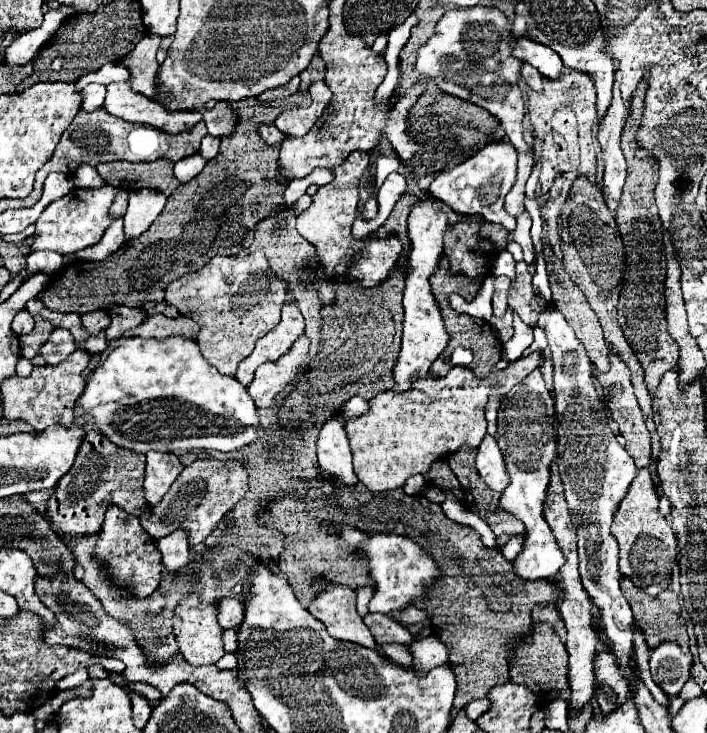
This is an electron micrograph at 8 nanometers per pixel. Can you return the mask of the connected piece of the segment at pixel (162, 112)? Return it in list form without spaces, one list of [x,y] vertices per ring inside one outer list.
[[[129,83],[107,85],[107,97],[105,97],[103,109],[127,123],[151,125],[169,135],[191,129],[195,123],[201,121],[201,113],[197,111],[169,113],[155,99],[147,99],[145,95],[131,91]]]

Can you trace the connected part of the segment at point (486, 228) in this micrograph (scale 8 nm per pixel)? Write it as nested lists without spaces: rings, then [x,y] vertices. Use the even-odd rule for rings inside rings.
[[[485,223],[485,225],[481,227],[481,235],[489,237],[489,239],[495,243],[497,251],[501,251],[501,249],[507,245],[507,231],[505,231],[501,225],[491,225],[491,223]]]

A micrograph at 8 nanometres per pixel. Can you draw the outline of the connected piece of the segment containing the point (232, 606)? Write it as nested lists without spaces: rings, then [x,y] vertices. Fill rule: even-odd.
[[[223,599],[219,605],[219,623],[223,629],[235,629],[237,625],[241,625],[245,617],[245,607],[241,601],[237,599]]]

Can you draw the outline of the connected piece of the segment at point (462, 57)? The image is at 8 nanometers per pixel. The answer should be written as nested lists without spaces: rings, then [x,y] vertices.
[[[467,7],[467,9],[451,9],[447,11],[435,27],[433,37],[419,49],[415,69],[429,83],[437,83],[441,91],[475,103],[487,109],[507,129],[507,137],[515,145],[519,153],[531,153],[533,165],[537,163],[537,155],[531,145],[523,139],[523,97],[519,89],[519,71],[521,61],[511,55],[513,35],[509,29],[507,17],[493,7]]]

